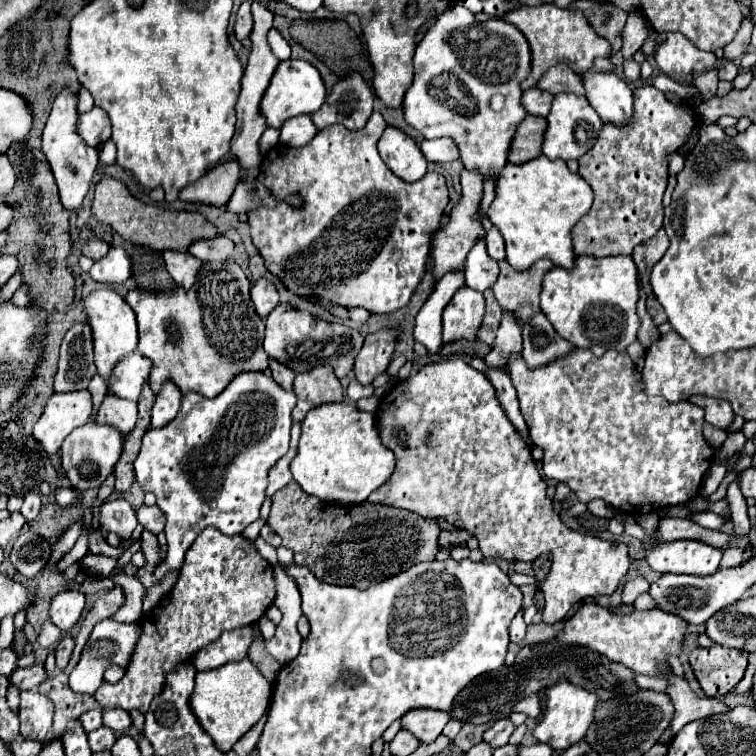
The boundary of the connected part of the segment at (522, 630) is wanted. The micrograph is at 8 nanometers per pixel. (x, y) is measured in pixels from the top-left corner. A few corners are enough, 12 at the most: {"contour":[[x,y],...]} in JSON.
{"contour":[[522,611],[509,627],[510,641],[519,643],[526,635],[526,623]]}

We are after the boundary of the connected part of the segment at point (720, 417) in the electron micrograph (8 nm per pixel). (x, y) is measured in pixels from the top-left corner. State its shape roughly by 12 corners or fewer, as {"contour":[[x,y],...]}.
{"contour":[[698,395],[688,401],[704,407],[706,421],[726,429],[734,411],[724,399]]}

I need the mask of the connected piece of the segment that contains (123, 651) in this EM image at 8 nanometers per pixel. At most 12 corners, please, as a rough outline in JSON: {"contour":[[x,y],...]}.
{"contour":[[142,619],[100,621],[68,685],[92,695],[110,665],[132,661]]}

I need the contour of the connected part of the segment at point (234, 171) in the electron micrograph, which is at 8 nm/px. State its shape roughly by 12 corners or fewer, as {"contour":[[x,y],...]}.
{"contour":[[238,161],[218,163],[188,183],[182,201],[226,205],[240,175]]}

